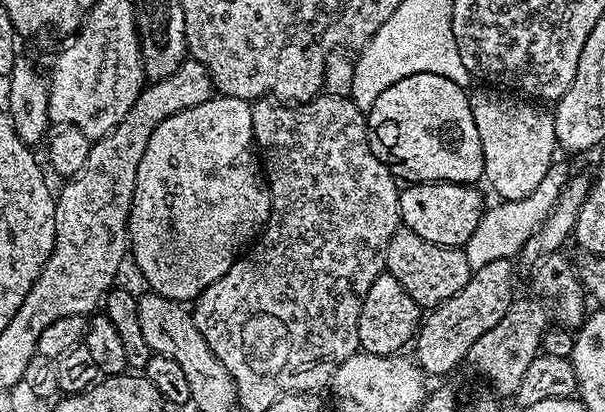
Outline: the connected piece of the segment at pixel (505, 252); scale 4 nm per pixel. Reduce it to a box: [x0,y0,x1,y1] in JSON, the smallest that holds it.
[462,161,570,271]

